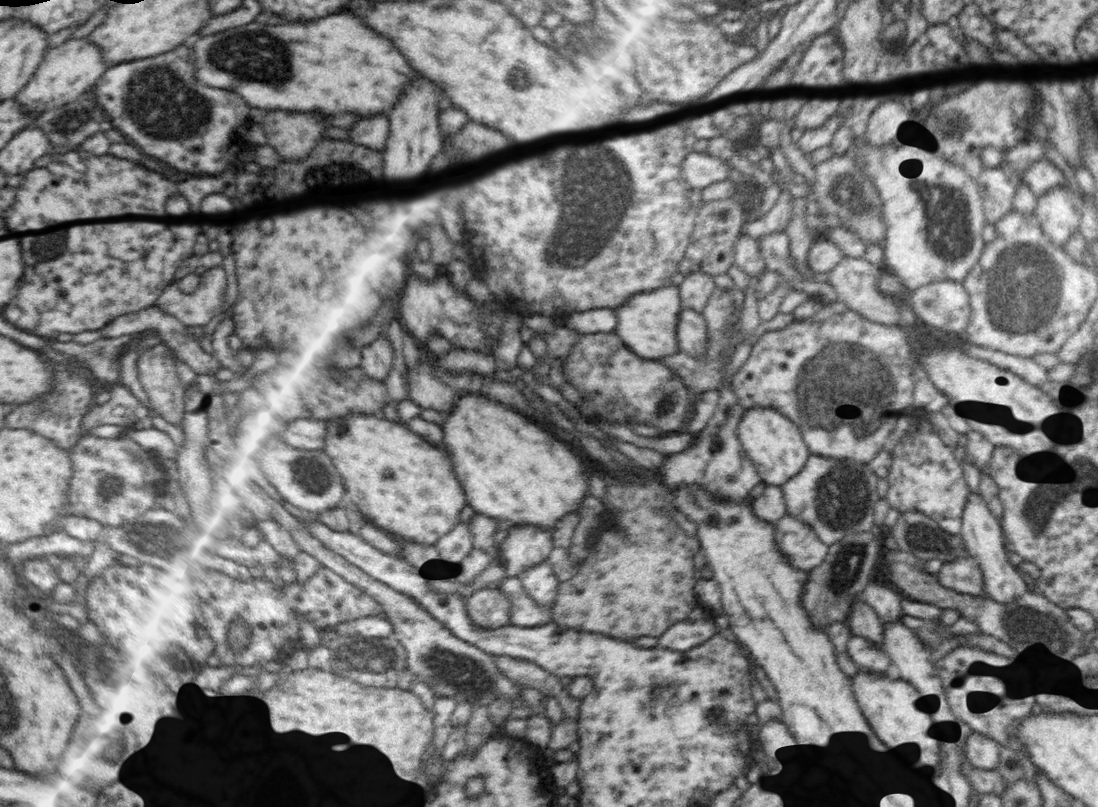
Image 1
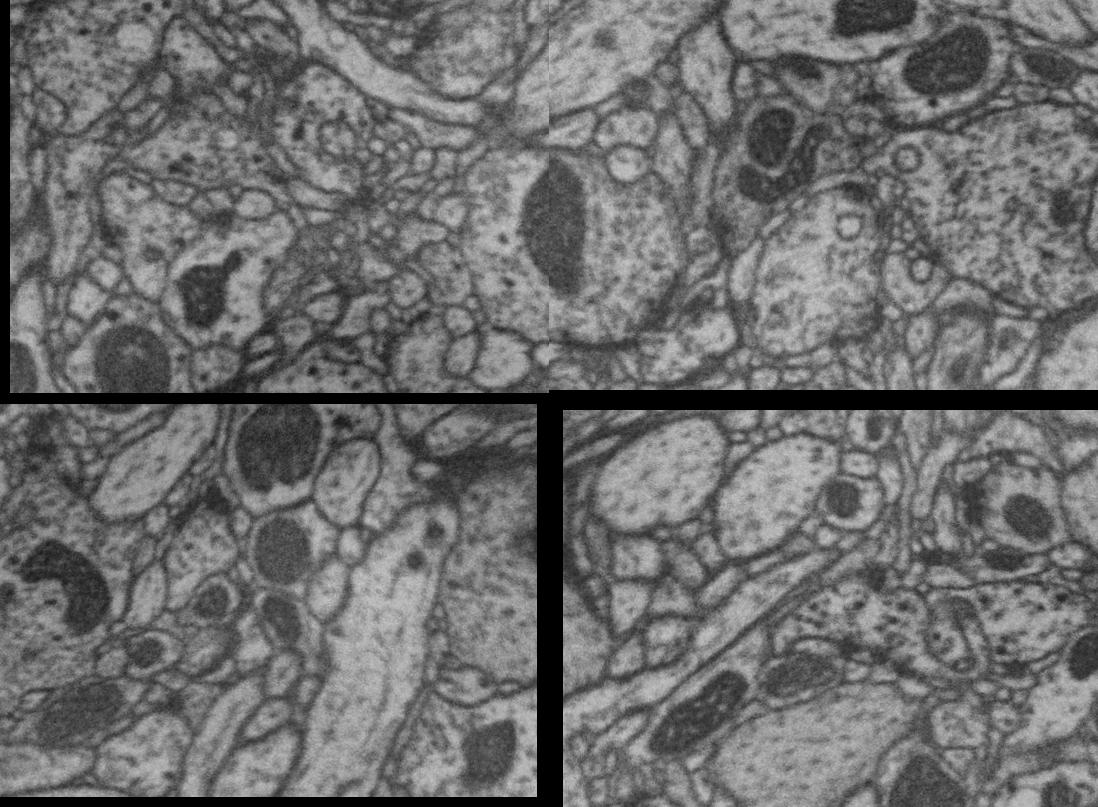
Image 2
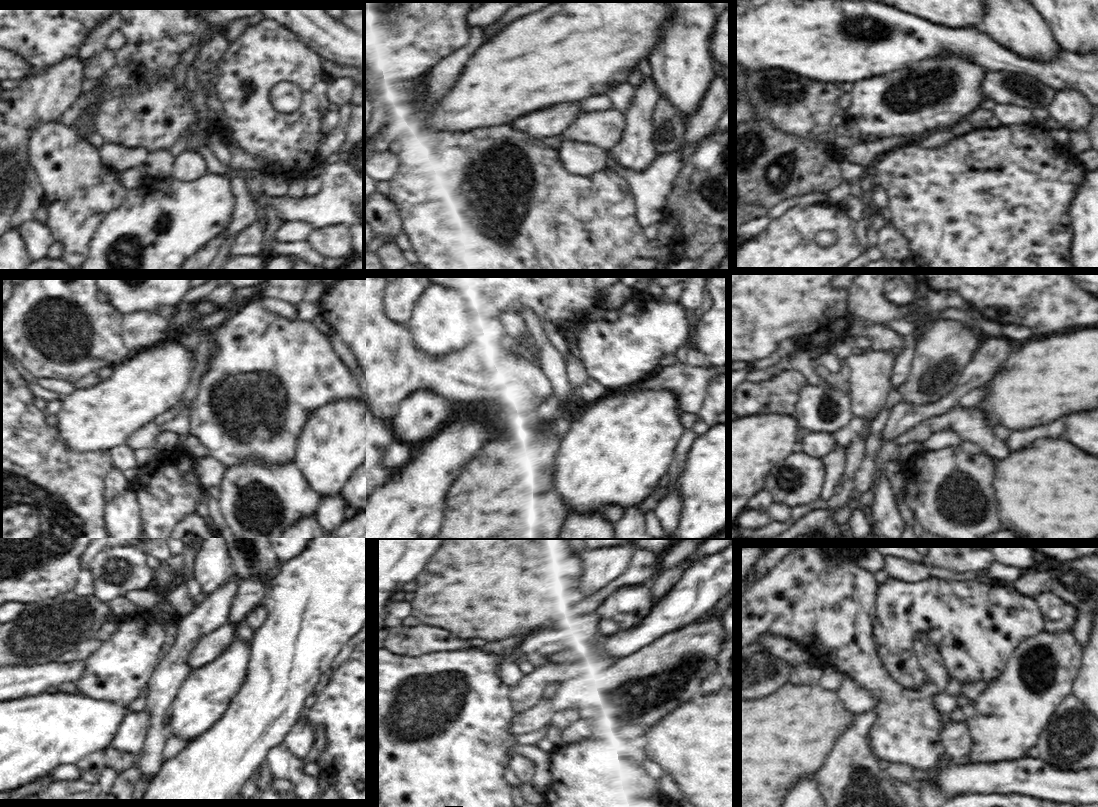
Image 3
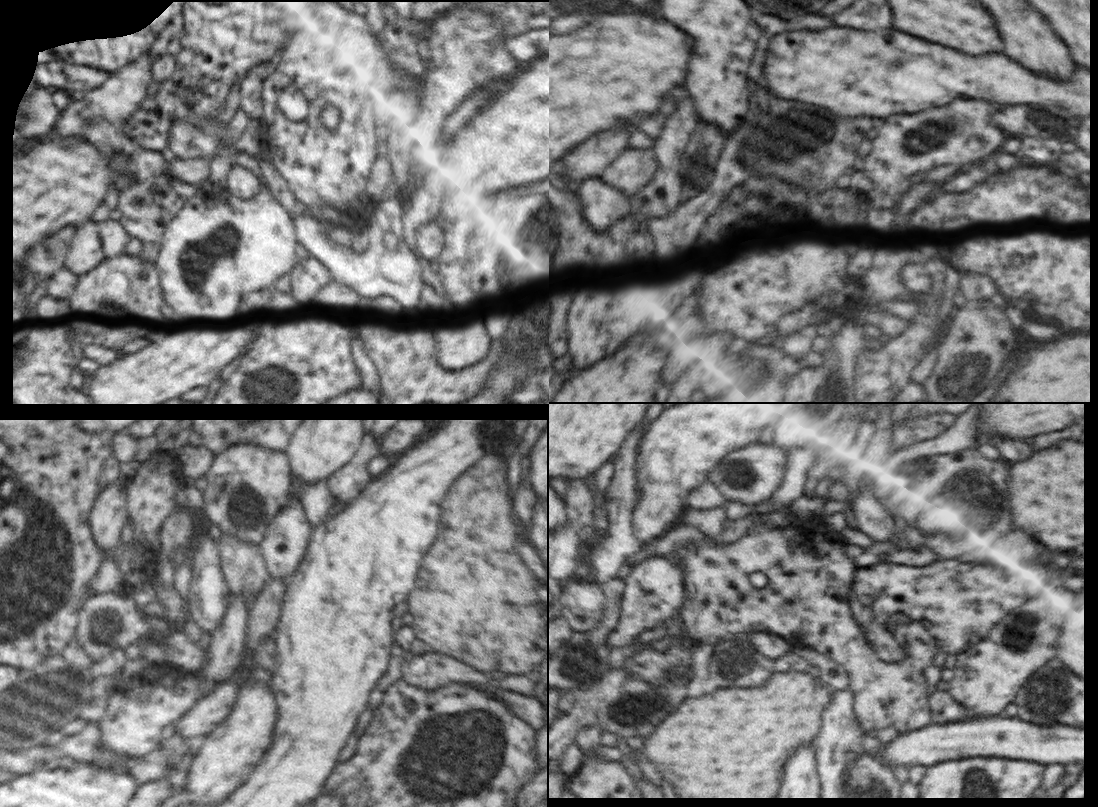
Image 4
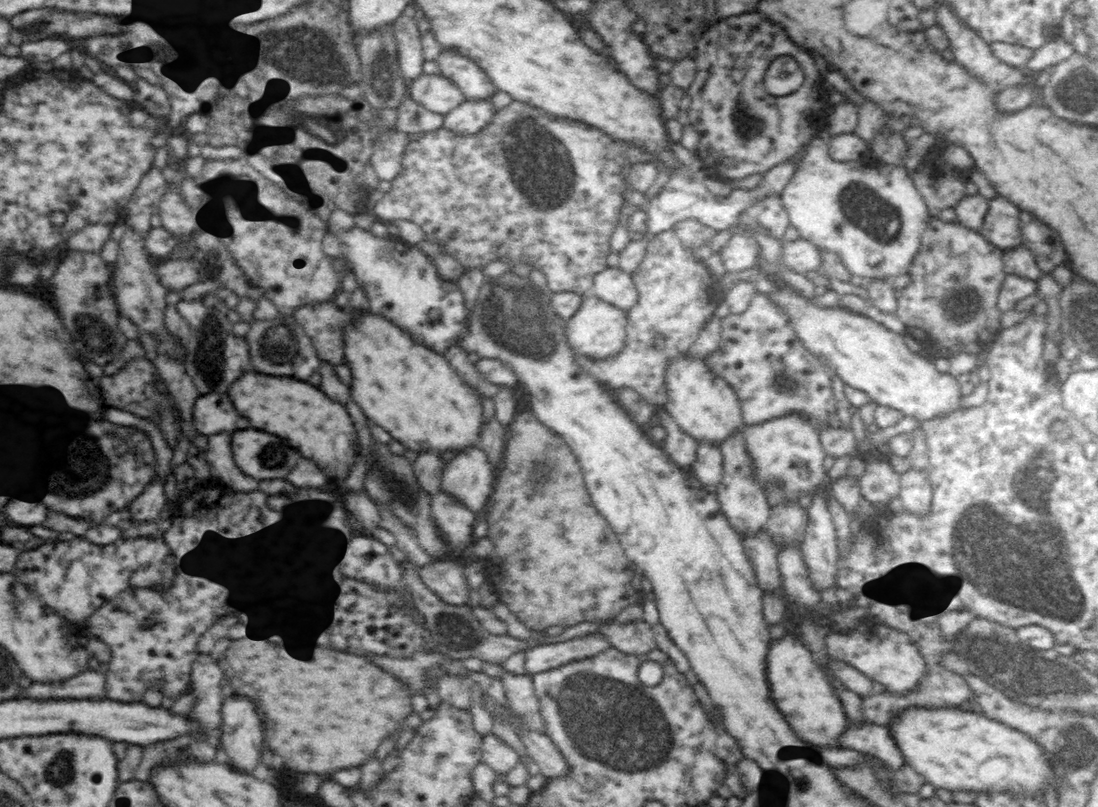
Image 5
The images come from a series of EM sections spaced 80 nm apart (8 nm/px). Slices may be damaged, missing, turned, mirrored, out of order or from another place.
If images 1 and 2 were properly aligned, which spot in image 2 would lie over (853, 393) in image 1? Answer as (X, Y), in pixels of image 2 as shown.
(268, 453)

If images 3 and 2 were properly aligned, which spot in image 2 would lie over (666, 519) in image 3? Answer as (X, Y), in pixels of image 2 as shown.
(715, 531)

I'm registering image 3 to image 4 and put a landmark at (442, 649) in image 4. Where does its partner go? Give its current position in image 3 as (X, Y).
(433, 619)

